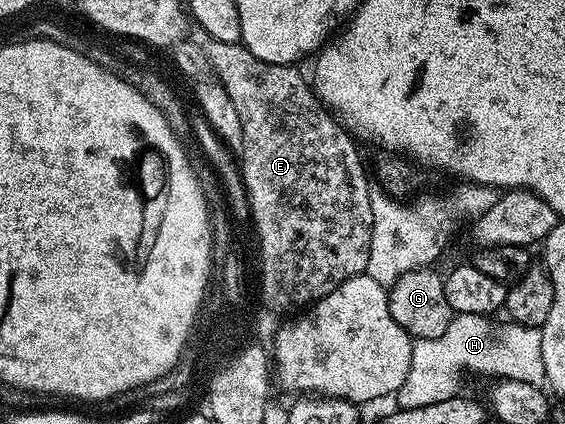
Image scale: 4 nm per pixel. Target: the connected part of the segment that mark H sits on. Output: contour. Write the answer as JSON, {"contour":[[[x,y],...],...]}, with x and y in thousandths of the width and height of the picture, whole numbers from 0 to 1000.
{"contour":[[[807,738],[779,795],[736,800],[729,811],[722,877],[697,927],[703,953],[708,960],[745,960],[791,941],[802,920],[800,901],[819,875],[835,884],[874,884],[880,896],[915,894],[961,906],[966,809],[958,783],[922,762],[890,757],[871,764],[867,755],[864,743]]]}

